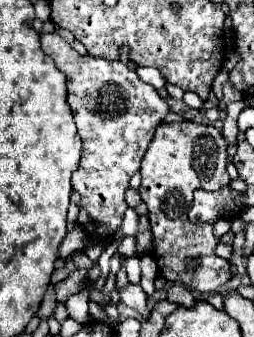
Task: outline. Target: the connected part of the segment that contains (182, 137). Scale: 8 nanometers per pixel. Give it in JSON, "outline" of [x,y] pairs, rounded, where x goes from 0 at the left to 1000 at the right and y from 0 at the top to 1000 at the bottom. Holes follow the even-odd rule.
{"outline":[[[689,359],[634,365],[610,389],[602,418],[555,478],[555,591],[579,602],[587,656],[602,680],[610,745],[602,763],[626,786],[634,822],[697,834],[783,869],[846,869],[902,822],[902,774],[846,763],[839,739],[854,709],[839,703],[839,668],[752,668],[736,626],[760,602],[768,561],[854,567],[902,549],[909,525],[886,507],[894,490],[894,418],[870,389],[839,371]],[[783,763],[791,780],[768,804],[728,792],[728,774]]]}

